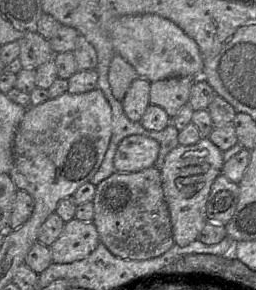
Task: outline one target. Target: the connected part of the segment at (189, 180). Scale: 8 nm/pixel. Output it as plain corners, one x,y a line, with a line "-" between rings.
202,138
196,144
179,144
165,157
160,169
162,188
170,213
175,245
185,247
197,240
206,222
206,204
214,180
221,174
222,151
209,138

